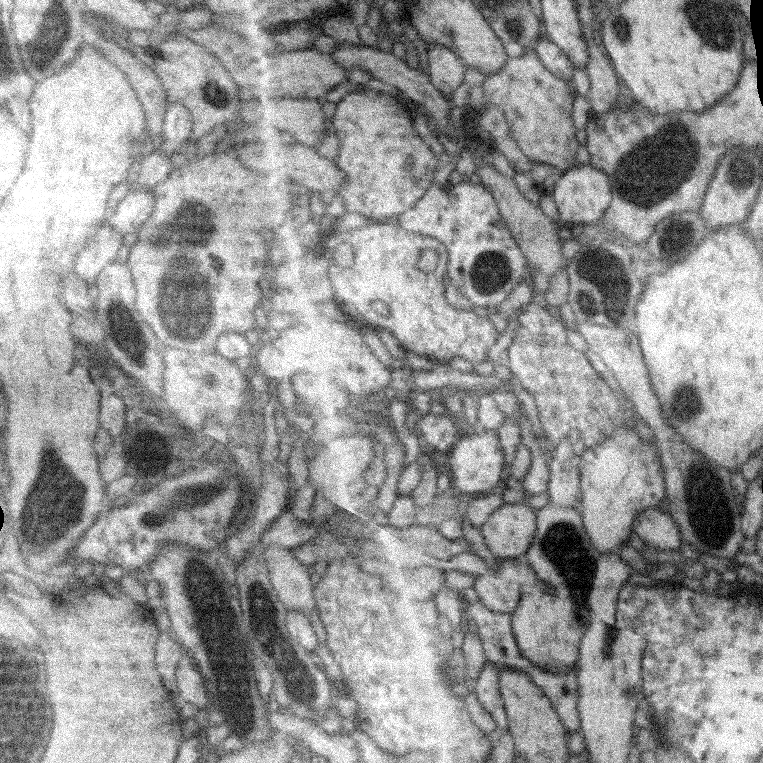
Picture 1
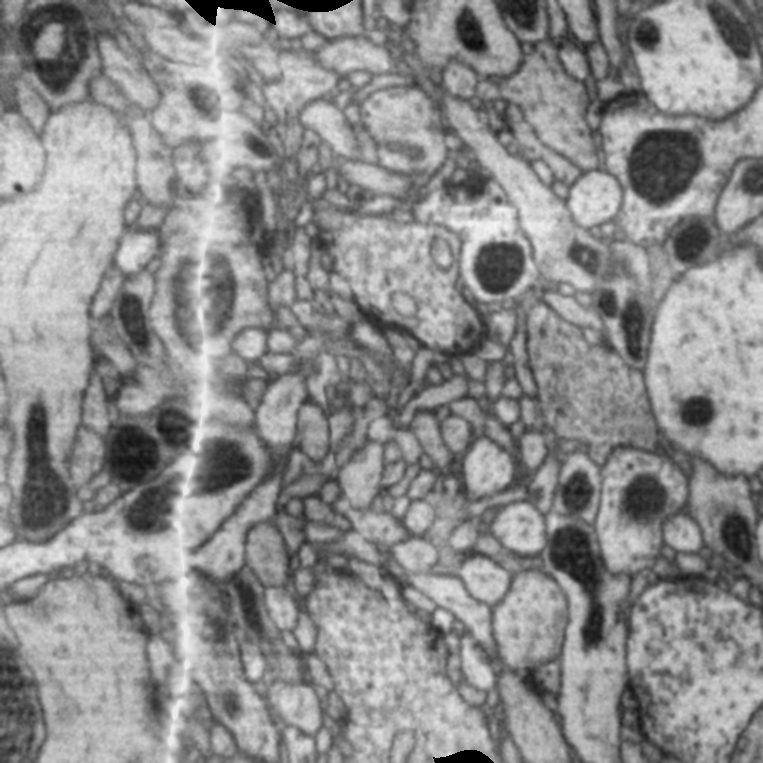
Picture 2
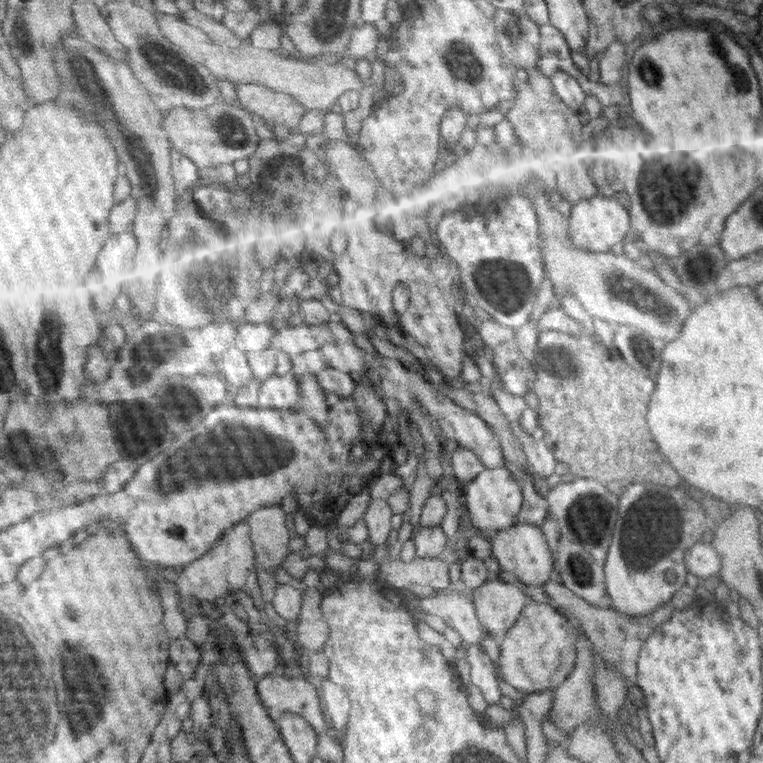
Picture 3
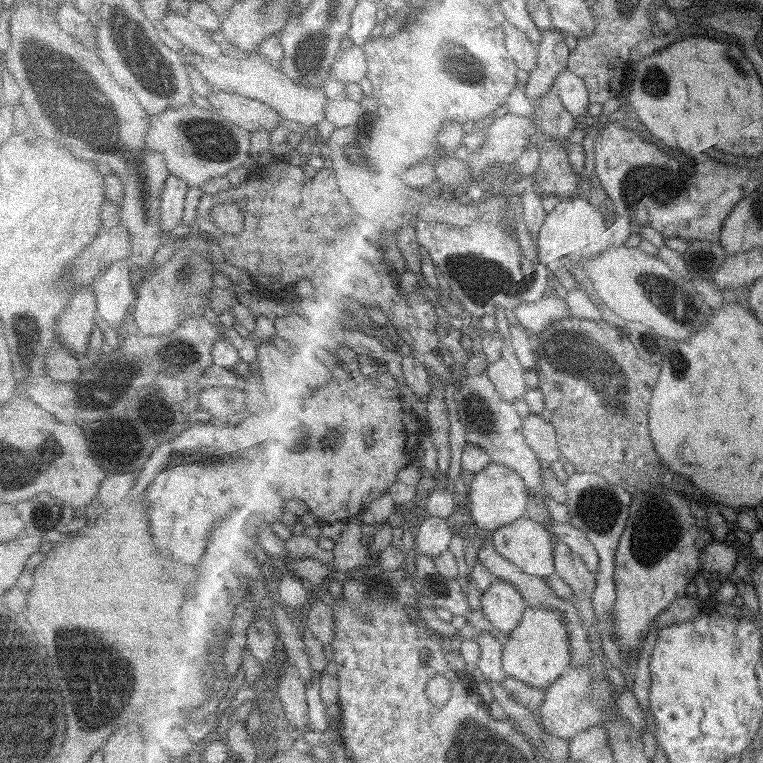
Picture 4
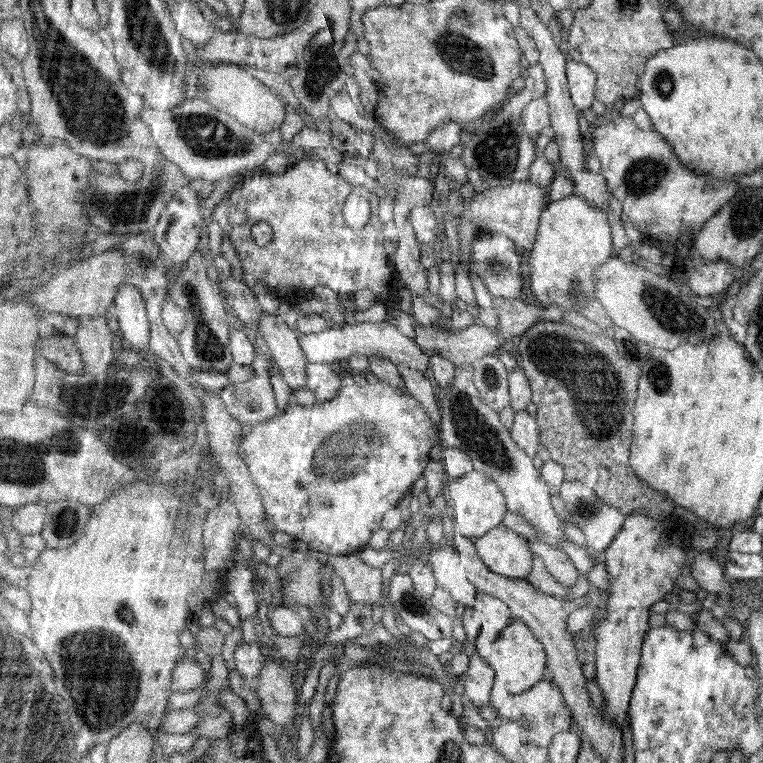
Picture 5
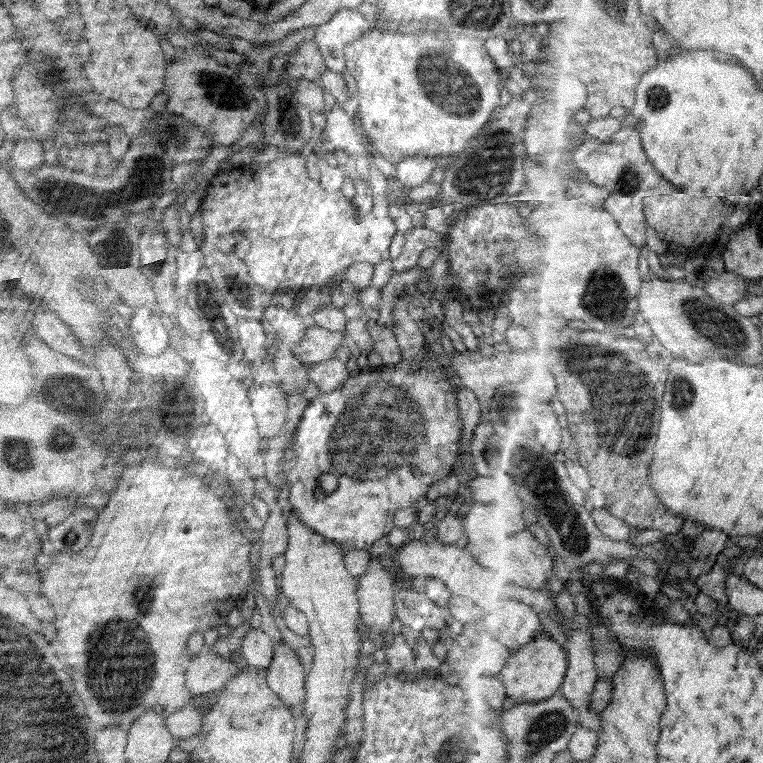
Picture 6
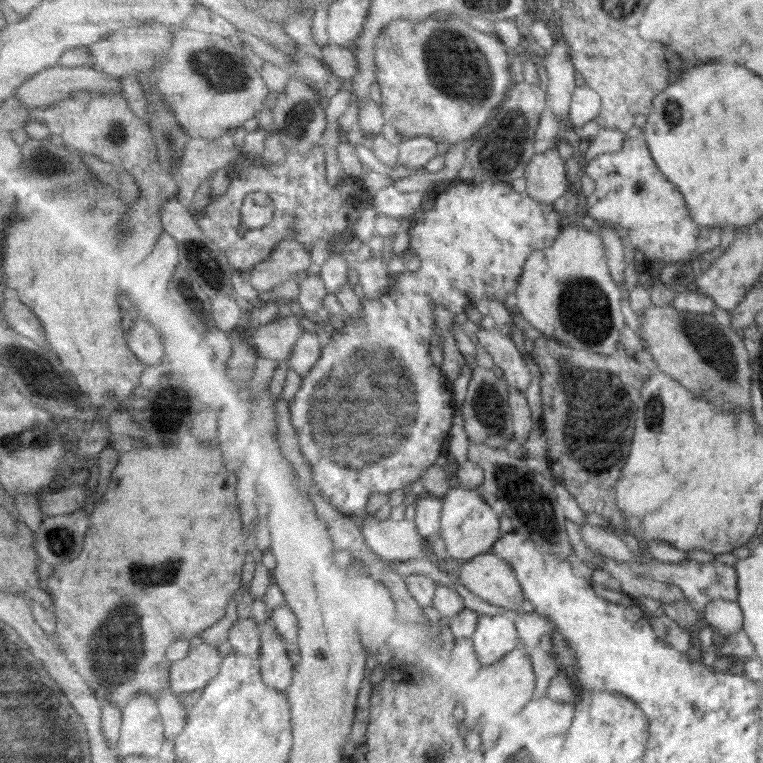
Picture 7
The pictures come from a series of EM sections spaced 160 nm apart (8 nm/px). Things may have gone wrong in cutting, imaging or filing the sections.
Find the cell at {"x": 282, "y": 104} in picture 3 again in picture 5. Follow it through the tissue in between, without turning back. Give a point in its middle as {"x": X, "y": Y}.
{"x": 233, "y": 90}

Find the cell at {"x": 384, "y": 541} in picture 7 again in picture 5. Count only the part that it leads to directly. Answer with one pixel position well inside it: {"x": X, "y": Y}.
{"x": 550, "y": 618}

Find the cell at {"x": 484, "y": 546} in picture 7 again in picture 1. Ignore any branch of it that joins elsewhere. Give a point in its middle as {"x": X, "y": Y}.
{"x": 477, "y": 461}

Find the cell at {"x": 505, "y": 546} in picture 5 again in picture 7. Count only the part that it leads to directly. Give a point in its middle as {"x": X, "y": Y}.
{"x": 491, "y": 577}

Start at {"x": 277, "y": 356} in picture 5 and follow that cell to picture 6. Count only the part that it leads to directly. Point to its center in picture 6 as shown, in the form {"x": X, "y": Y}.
{"x": 289, "y": 325}

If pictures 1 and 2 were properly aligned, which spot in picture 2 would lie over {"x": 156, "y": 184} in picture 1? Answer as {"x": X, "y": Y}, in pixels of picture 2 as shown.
{"x": 172, "y": 203}

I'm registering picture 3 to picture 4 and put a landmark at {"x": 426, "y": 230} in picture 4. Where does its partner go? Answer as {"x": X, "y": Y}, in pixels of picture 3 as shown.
{"x": 443, "y": 229}

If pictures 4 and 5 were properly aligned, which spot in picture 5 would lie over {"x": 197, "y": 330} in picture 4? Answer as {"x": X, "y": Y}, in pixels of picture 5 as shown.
{"x": 215, "y": 330}

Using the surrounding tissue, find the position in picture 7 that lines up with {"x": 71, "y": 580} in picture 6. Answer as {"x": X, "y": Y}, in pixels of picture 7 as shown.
{"x": 61, "y": 577}

